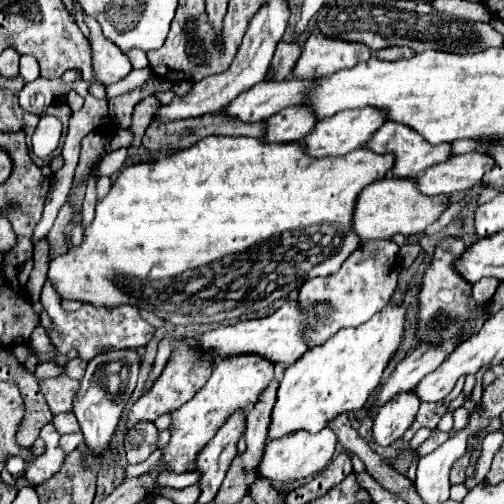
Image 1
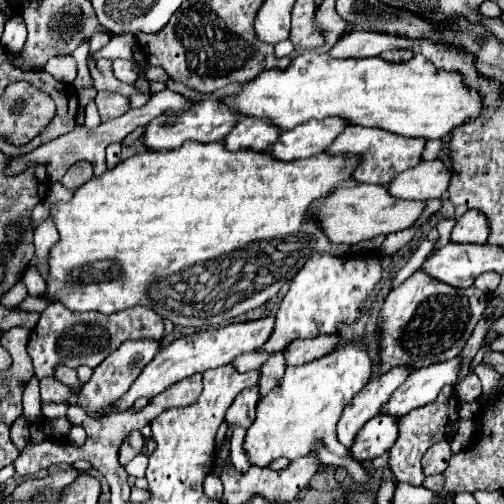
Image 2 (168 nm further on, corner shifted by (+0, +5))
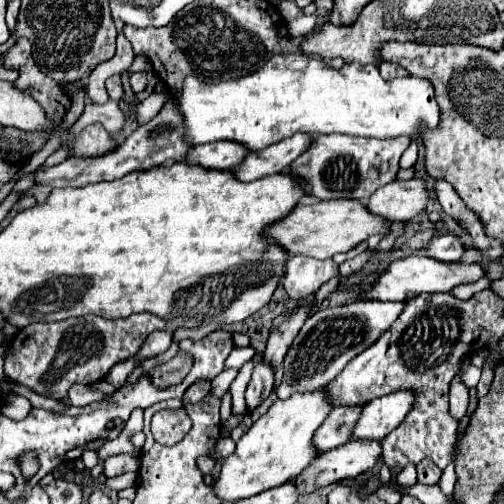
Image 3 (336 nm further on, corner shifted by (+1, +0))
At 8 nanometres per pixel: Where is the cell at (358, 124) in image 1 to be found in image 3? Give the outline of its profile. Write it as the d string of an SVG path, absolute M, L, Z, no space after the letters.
M293 135L291 139L283 139L263 151L249 153L231 173L239 181L255 181L267 175L285 173L287 167L307 149L307 143L311 143L309 135Z

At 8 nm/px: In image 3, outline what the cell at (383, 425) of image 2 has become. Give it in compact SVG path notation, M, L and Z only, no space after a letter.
M345 443L337 449L319 453L311 465L295 477L295 487L299 495L309 495L321 487L369 471L379 457L379 443Z

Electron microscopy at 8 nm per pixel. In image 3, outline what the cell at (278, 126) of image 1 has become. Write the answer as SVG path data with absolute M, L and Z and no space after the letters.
M205 143L191 147L185 155L185 163L199 165L203 169L229 171L235 169L247 153L249 151L243 151L243 147L235 147L233 143Z

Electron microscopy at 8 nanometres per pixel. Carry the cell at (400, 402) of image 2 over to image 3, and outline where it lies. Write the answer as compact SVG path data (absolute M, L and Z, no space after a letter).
M411 391L373 399L363 407L361 417L351 431L351 441L381 441L387 433L399 427L413 401L415 395L411 395Z

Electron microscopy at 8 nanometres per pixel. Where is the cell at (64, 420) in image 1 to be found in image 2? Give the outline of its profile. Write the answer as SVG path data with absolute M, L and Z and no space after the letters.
M62 402L62 404L42 404L42 414L48 420L64 418L66 416L66 410L68 410L68 402Z

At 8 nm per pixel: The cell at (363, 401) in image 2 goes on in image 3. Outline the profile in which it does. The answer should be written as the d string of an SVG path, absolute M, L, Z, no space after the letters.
M335 407L327 415L327 419L321 423L321 427L313 435L313 447L317 451L331 451L339 445L345 445L351 433L351 427L355 425L355 419L359 419L361 407Z

